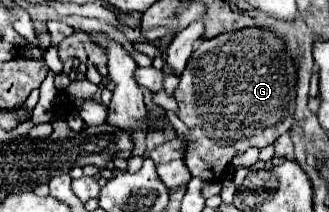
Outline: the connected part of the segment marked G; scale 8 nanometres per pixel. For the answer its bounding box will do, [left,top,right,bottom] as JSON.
[174,28,296,182]

